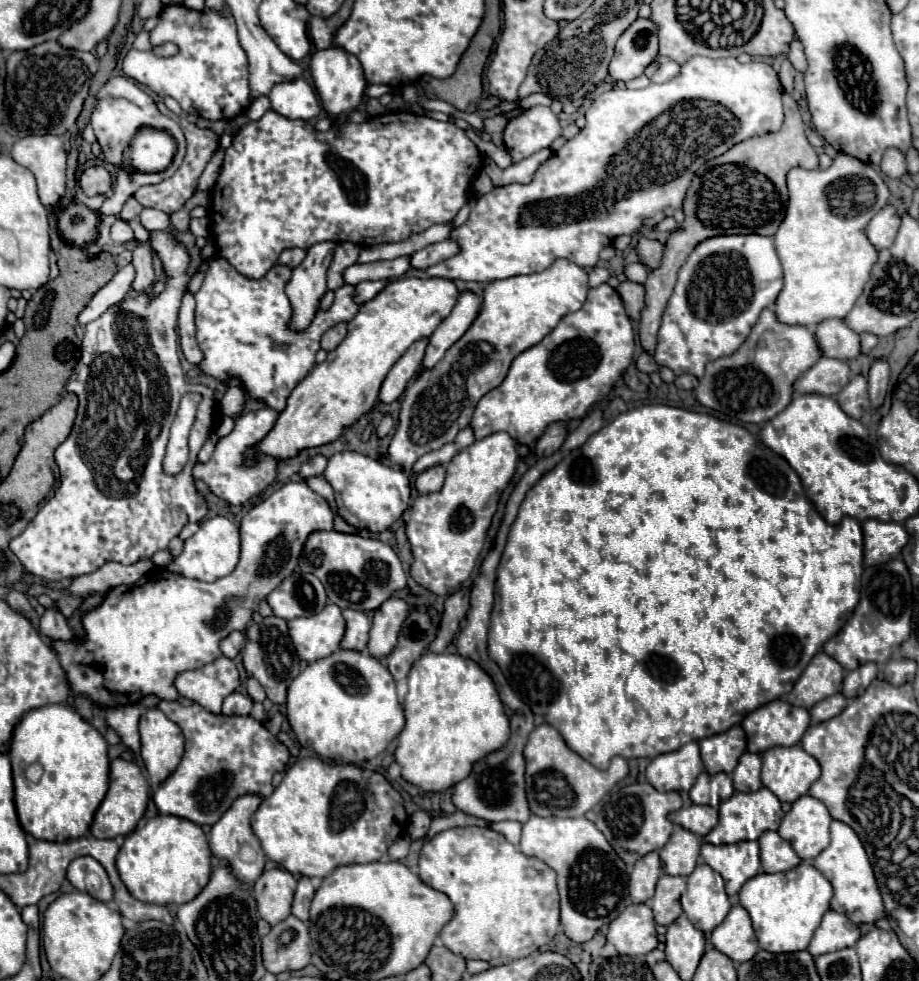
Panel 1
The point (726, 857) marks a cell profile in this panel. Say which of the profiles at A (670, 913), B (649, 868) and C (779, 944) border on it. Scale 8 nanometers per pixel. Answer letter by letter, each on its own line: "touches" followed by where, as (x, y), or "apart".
A: apart
B: apart
C: touches (744, 883)

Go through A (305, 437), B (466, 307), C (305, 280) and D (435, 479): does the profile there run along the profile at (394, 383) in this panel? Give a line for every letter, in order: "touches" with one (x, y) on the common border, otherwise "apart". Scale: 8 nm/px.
A: touches (394, 363)
B: touches (424, 353)
C: apart
D: apart

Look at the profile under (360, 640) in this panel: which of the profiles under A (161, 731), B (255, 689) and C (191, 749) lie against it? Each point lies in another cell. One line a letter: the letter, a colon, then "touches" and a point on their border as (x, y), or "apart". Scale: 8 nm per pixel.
A: apart
B: apart
C: apart

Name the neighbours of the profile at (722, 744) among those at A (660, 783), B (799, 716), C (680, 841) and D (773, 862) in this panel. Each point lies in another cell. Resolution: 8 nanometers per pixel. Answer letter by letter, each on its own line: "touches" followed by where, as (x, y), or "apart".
A: touches (700, 755)
B: touches (745, 736)
C: apart
D: apart

